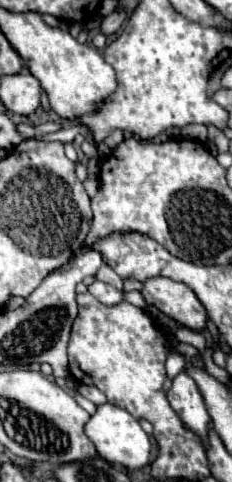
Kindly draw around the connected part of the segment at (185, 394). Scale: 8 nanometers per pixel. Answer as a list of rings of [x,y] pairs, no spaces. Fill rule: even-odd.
[[[186,367],[172,379],[172,387],[168,391],[168,401],[172,409],[178,413],[178,417],[184,421],[184,425],[206,439],[208,433],[208,421],[210,415],[206,411],[204,397],[192,377],[188,377]]]

